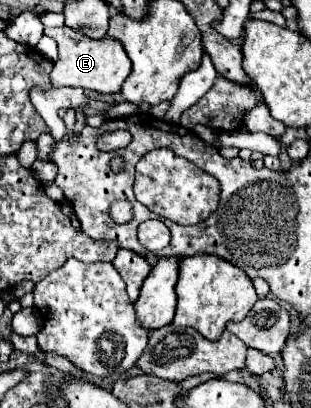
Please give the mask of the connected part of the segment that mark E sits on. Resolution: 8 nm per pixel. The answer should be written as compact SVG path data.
M68 25L58 29L46 29L46 35L50 35L58 43L60 57L54 63L54 69L50 73L52 85L62 87L82 87L86 91L98 91L98 93L116 93L120 91L122 83L130 75L132 61L128 59L124 47L120 41L112 37L104 39L88 39L84 29L72 29Z

